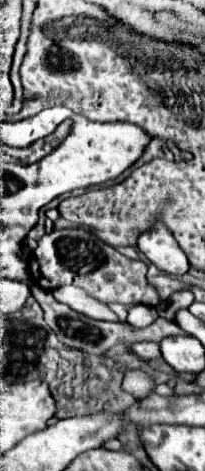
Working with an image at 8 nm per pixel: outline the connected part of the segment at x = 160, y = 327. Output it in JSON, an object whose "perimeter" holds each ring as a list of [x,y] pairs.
{"perimeter":[[[32,285],[30,287],[30,293],[32,297],[40,303],[40,307],[44,309],[44,319],[48,323],[48,327],[56,333],[56,337],[72,347],[72,349],[78,349],[78,351],[84,351],[84,353],[94,353],[94,355],[104,355],[110,347],[114,347],[116,343],[136,343],[136,341],[160,341],[168,335],[182,335],[184,331],[176,325],[176,321],[168,321],[164,317],[158,317],[150,327],[146,329],[134,329],[130,325],[122,325],[122,323],[110,323],[110,321],[96,321],[96,319],[90,319],[82,313],[76,313],[74,309],[70,309],[68,305],[64,303],[58,303],[54,299],[54,295],[38,285]]]}

